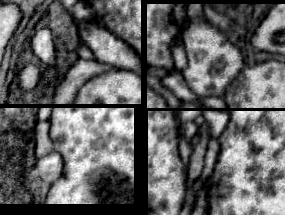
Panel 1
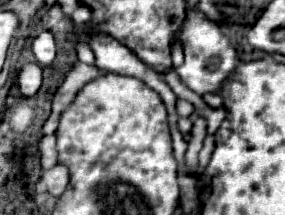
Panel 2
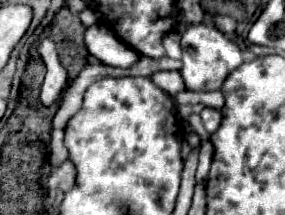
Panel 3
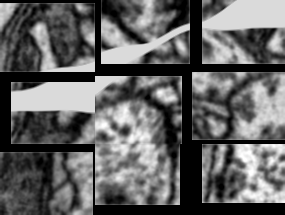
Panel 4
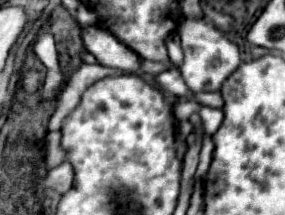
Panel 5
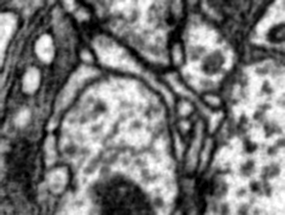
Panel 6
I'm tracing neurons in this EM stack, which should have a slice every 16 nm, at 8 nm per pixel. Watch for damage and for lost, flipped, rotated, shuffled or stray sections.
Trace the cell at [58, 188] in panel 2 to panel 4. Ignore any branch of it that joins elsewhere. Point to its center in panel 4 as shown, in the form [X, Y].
[64, 197]

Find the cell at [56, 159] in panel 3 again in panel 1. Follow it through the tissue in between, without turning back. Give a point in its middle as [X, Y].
[43, 146]

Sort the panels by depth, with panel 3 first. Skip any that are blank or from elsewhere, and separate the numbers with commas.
3, 4, 5, 1, 6, 2

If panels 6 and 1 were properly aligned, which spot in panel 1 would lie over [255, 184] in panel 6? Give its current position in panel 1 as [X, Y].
[260, 187]

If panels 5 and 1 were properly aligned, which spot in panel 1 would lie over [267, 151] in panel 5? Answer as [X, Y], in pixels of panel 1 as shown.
[272, 154]

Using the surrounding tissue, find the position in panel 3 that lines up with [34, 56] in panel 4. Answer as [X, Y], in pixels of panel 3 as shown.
[40, 70]

